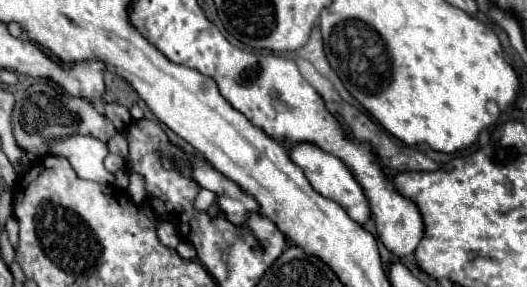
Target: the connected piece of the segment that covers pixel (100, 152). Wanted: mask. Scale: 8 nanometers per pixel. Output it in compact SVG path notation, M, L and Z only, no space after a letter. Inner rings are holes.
M69 136L67 148L63 146L61 152L73 158L73 166L77 168L77 174L87 180L99 180L105 184L113 182L113 174L103 168L103 158L107 156L109 148L107 142L95 140L93 136Z

